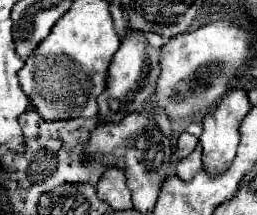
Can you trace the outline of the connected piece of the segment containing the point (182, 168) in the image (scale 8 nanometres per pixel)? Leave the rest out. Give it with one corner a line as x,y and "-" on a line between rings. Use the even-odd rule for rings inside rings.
195,149
195,153
187,155
185,159
181,159
181,161
177,163
177,177
183,179
183,181
191,181
201,169
203,169
201,149

